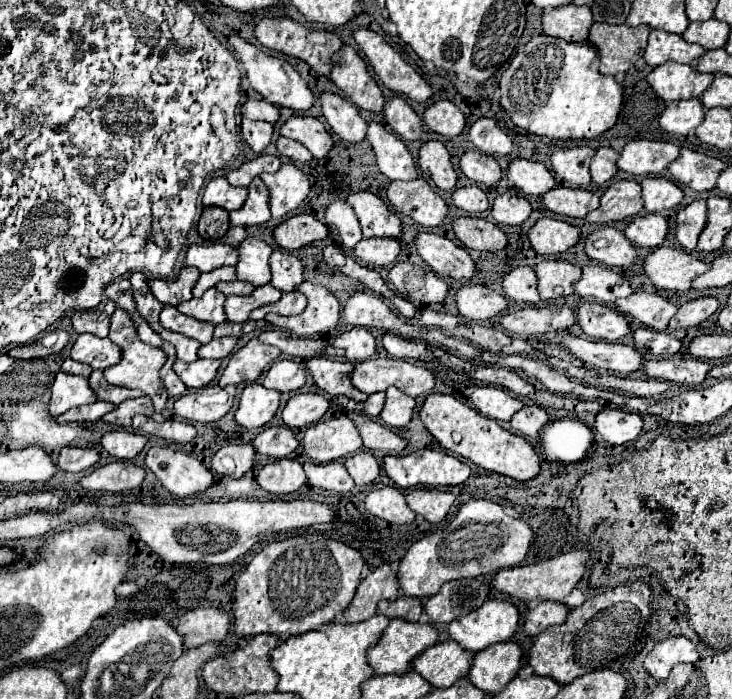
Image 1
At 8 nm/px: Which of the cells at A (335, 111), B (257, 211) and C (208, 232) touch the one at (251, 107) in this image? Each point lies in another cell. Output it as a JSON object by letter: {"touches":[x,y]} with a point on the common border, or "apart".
{"A":"apart","B":"apart","C":"apart"}

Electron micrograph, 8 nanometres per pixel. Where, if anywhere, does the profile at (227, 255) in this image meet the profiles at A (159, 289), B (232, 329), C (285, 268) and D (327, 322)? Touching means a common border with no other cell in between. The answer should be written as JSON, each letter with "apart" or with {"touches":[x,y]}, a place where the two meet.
{"A":{"touches":[194,267]},"B":"apart","C":"apart","D":"apart"}

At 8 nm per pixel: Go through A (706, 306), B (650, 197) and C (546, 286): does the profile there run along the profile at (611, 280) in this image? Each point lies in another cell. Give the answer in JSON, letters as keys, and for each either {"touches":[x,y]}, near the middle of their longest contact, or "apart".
{"A":"apart","B":"apart","C":{"touches":[576,280]}}

